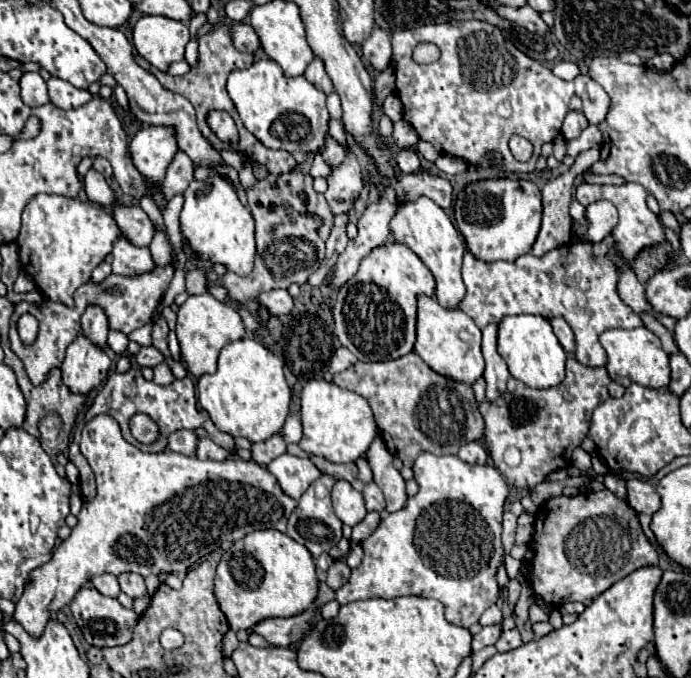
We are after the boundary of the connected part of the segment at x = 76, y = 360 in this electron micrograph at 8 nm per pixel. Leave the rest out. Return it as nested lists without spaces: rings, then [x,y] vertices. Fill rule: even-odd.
[[[79,335],[67,349],[61,365],[63,385],[75,395],[87,395],[107,379],[111,367],[109,355]]]

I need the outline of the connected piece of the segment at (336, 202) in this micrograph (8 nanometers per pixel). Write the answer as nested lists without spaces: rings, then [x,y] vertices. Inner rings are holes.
[[[353,151],[347,153],[347,157],[341,165],[331,169],[331,173],[327,177],[327,185],[329,185],[329,189],[325,191],[325,199],[327,199],[333,215],[351,211],[355,199],[359,197],[359,193],[363,189],[361,165]]]

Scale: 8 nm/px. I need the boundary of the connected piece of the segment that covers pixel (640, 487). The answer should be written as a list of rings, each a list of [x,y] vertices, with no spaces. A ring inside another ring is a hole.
[[[629,479],[627,481],[627,501],[637,513],[647,513],[653,515],[661,507],[661,497],[657,495],[655,487],[645,481]]]

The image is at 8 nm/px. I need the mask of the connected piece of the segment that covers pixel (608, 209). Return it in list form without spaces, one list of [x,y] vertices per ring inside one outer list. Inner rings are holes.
[[[595,201],[585,207],[585,217],[587,217],[587,233],[581,235],[585,241],[601,241],[613,227],[617,225],[617,209],[609,201]]]

